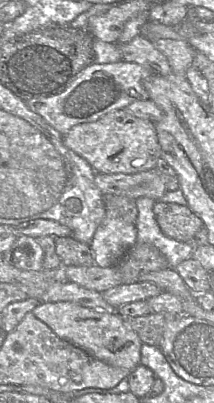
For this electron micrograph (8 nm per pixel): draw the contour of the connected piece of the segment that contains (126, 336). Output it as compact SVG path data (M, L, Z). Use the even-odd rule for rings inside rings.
M40 302L32 313L58 337L108 365L133 371L140 364L143 343L115 311L88 308L73 302Z

